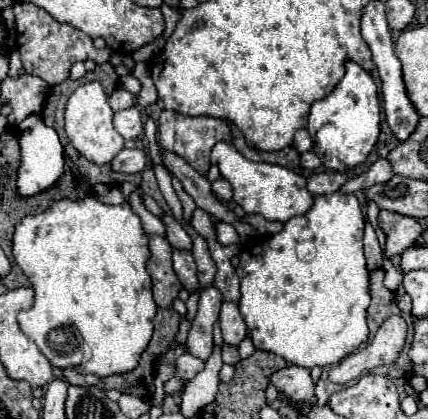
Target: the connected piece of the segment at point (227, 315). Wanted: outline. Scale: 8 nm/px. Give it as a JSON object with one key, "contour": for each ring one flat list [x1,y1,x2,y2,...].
{"contour":[[224,302,220,310,220,328,222,338,230,346,238,346,246,338,246,322,238,310,238,304]]}

